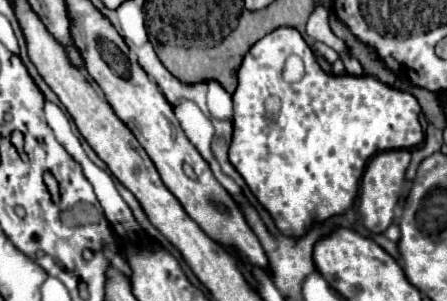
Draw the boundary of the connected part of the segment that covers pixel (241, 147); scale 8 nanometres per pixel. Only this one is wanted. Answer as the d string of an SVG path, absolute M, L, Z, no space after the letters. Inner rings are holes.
M279 26L275 28L273 32L265 34L261 40L257 40L249 52L245 54L243 58L243 64L239 68L239 86L237 90L233 92L233 140L231 140L231 146L229 146L229 160L231 164L237 168L237 172L245 178L247 186L251 188L251 192L255 194L255 198L269 210L269 214L273 216L275 224L279 226L281 232L289 234L289 236L301 236L307 232L307 228L313 224L313 222L321 222L325 218L331 218L335 214L341 214L345 212L357 192L359 192L359 180L361 180L361 174L369 162L369 158L377 152L385 152L385 150L399 150L399 148L413 148L413 146L419 146L421 144L421 138L423 138L423 130L421 130L421 124L419 124L419 104L417 100L409 94L409 92L401 92L401 90L395 90L383 82L379 82L377 78L373 76L351 76L351 74L343 74L343 76L331 76L327 72L321 70L321 66L317 64L317 58L313 54L313 50L309 48L309 44L303 40L303 36L295 30L295 28L287 28L287 26ZM287 56L299 56L303 62L305 62L305 74L299 82L285 82L283 80L283 60L287 60Z

